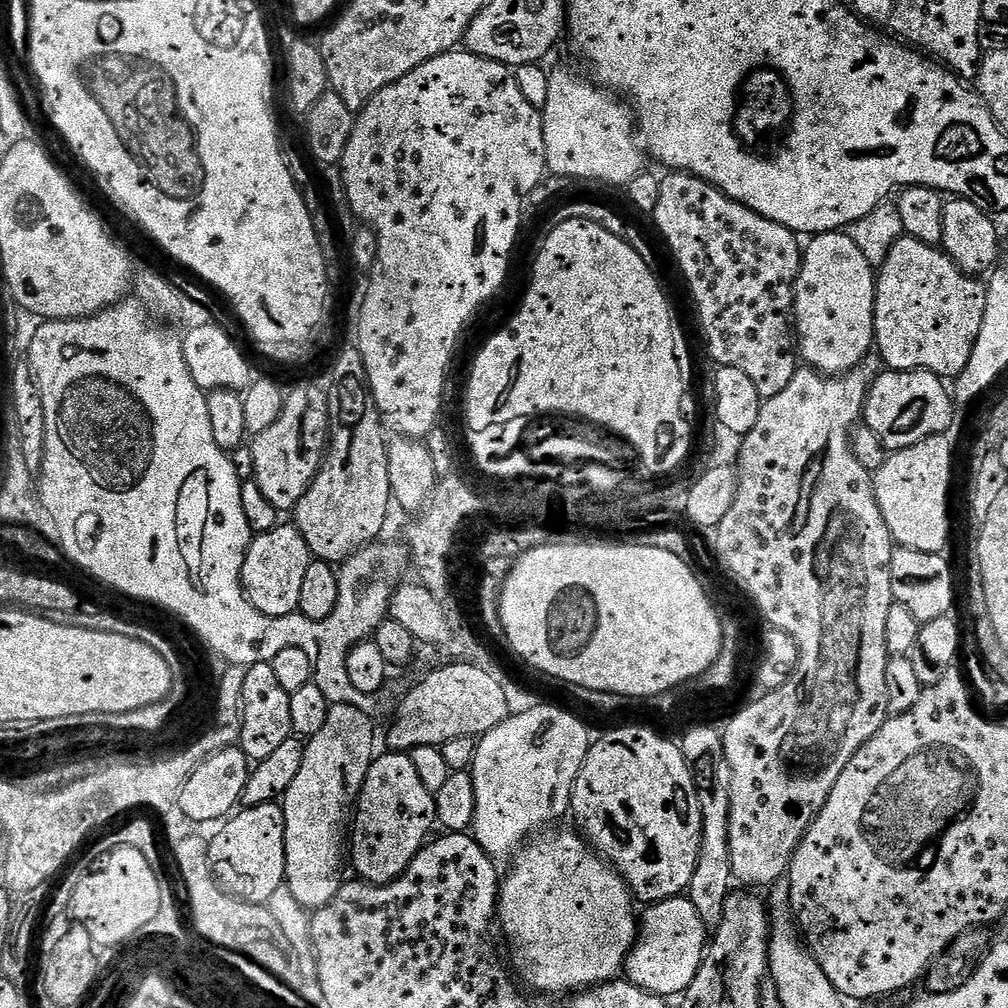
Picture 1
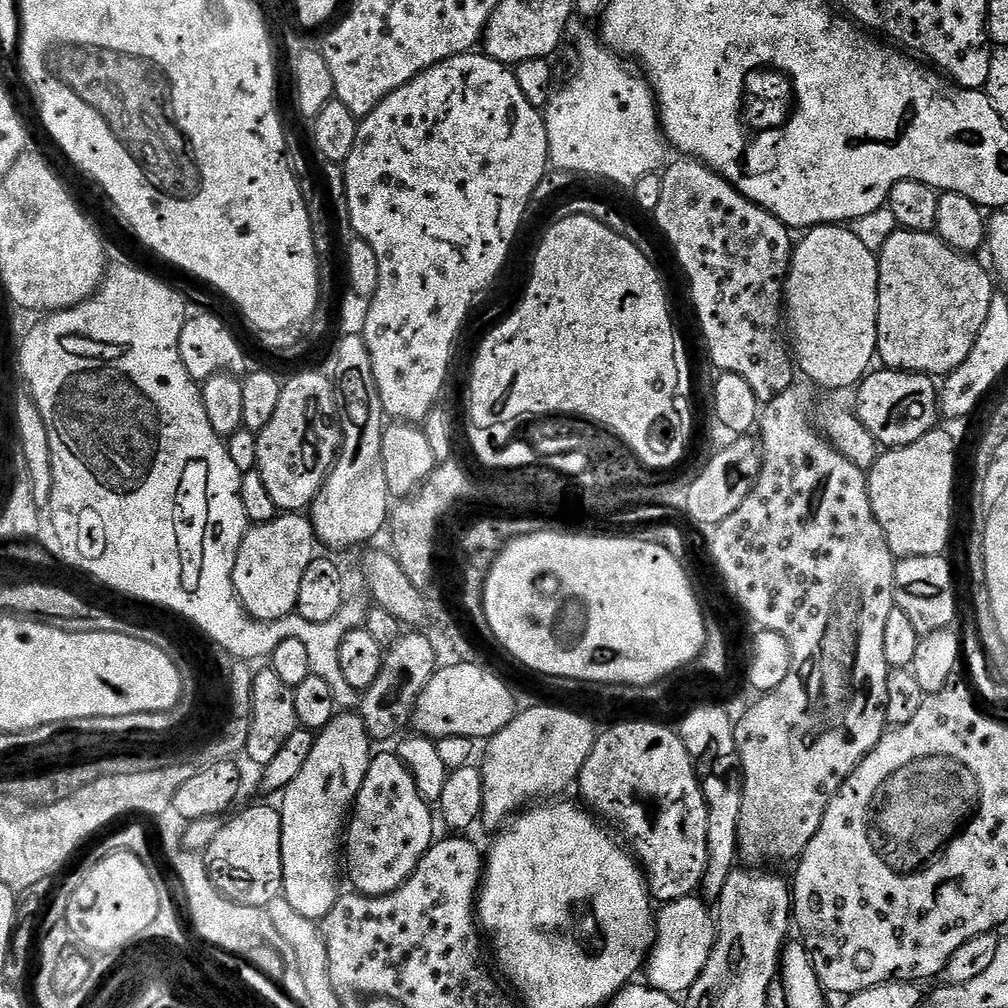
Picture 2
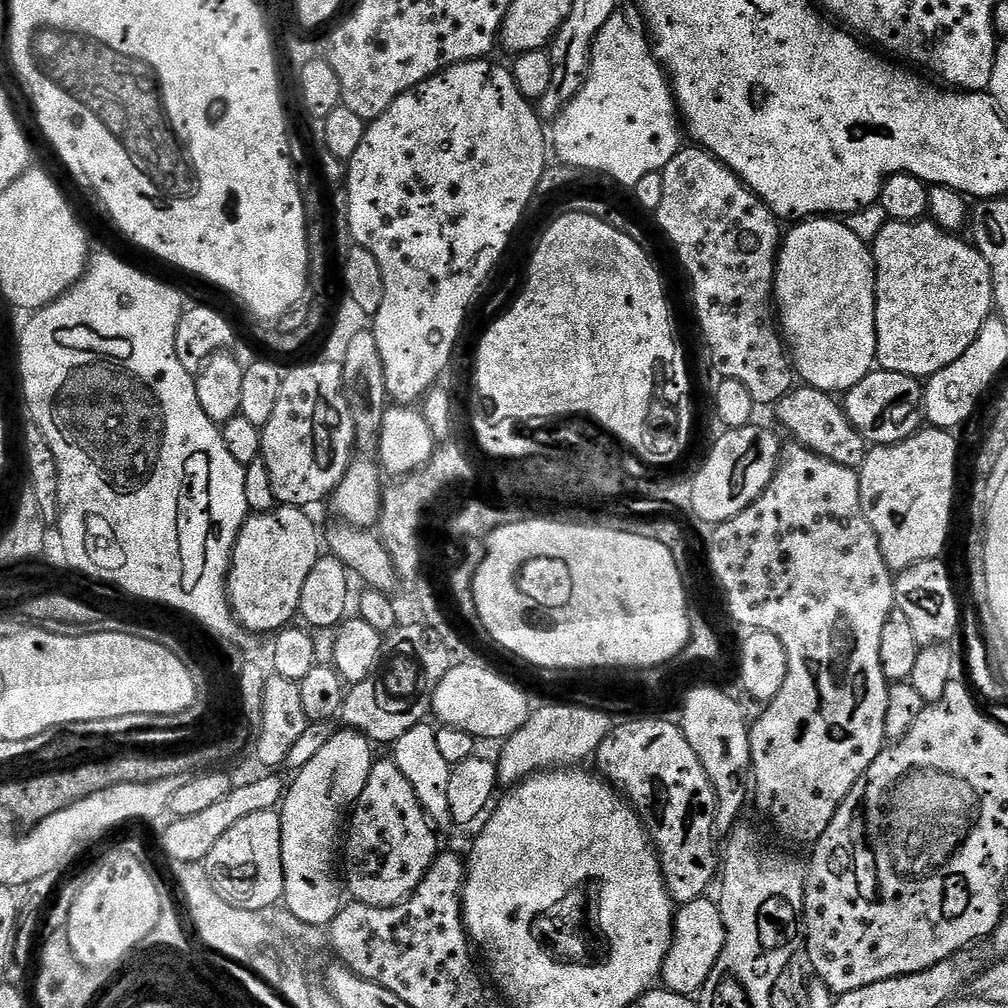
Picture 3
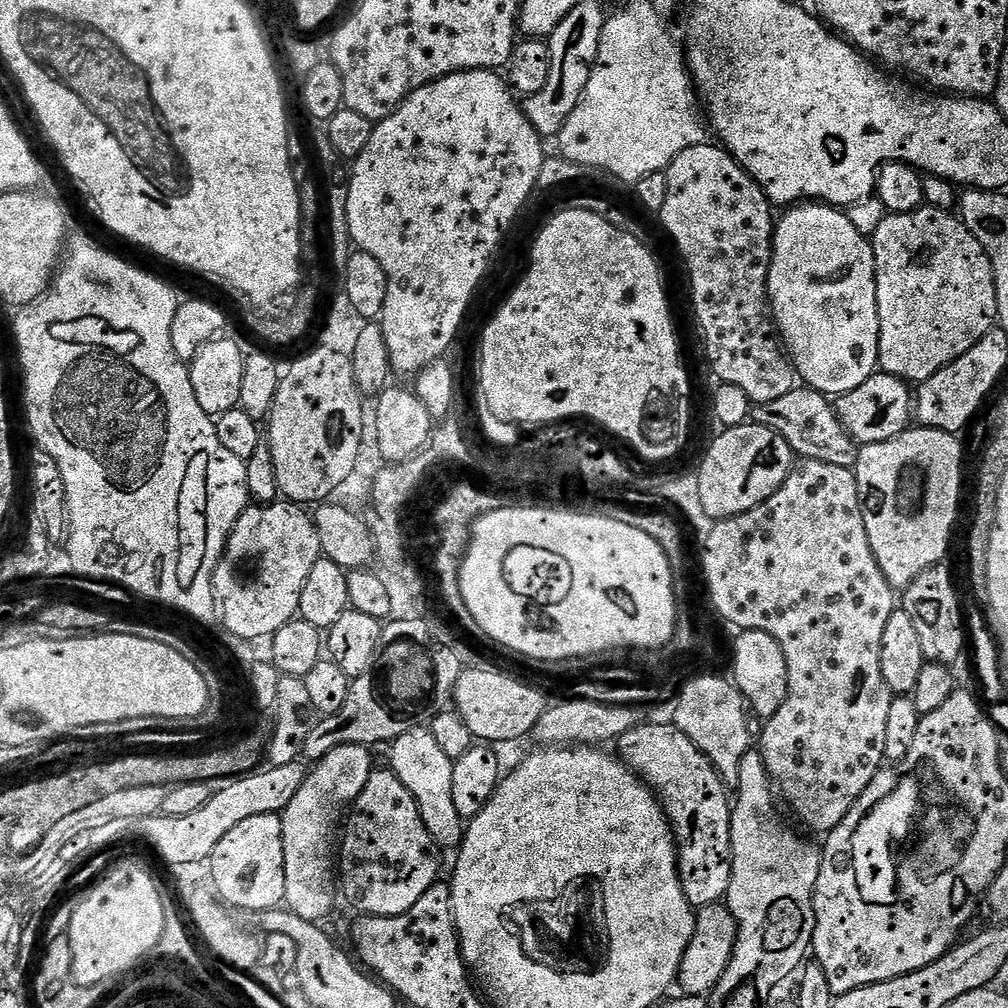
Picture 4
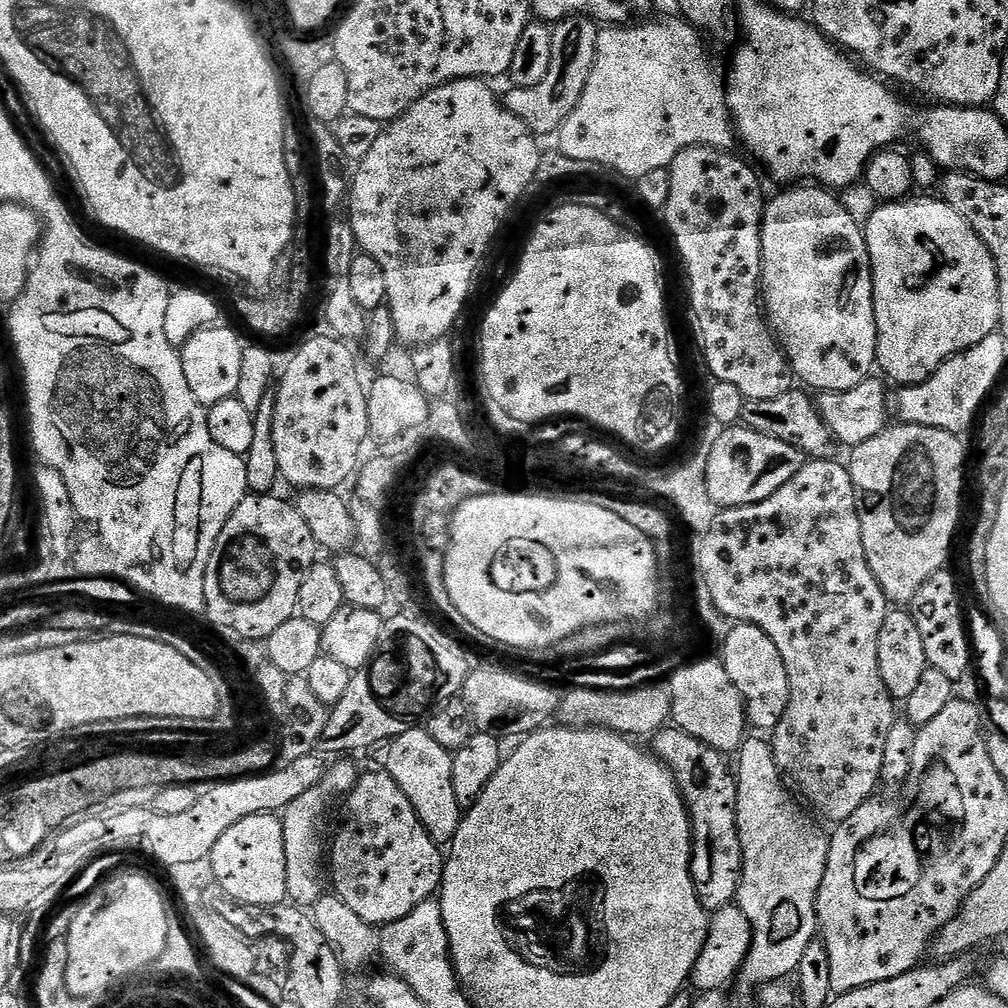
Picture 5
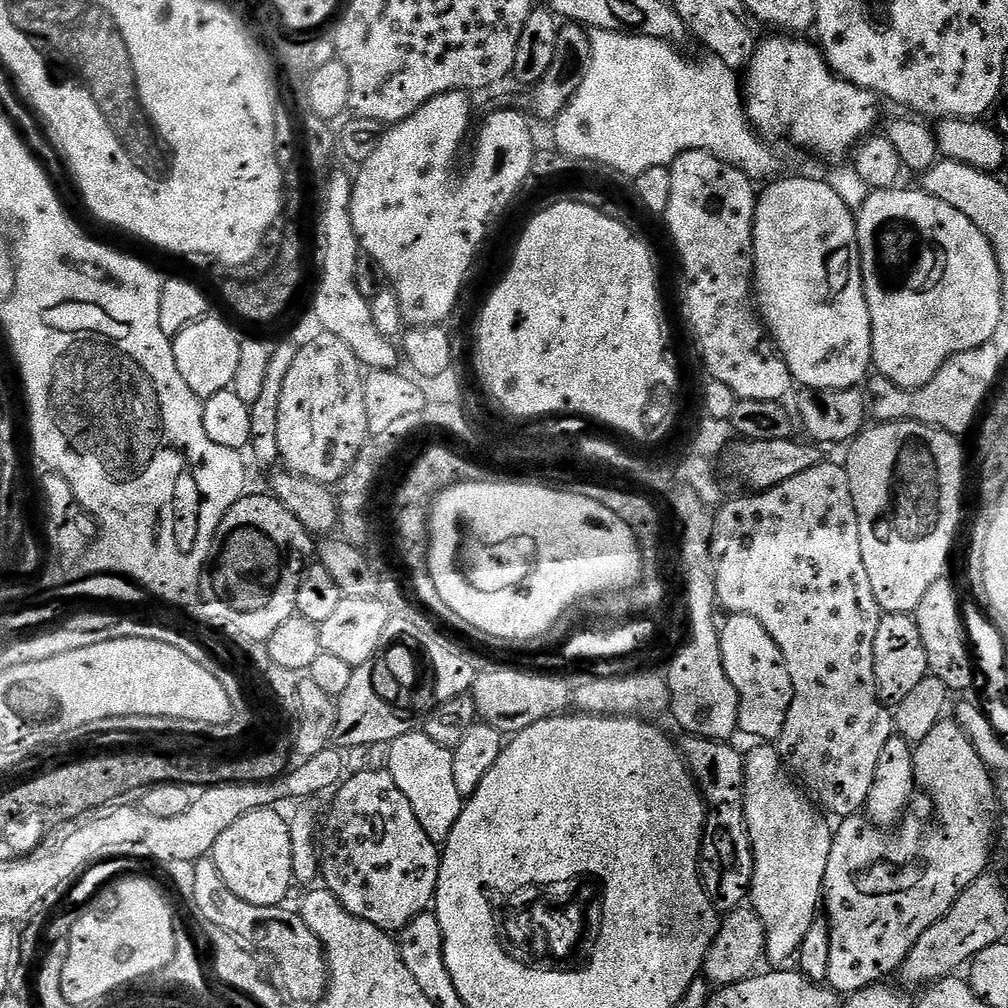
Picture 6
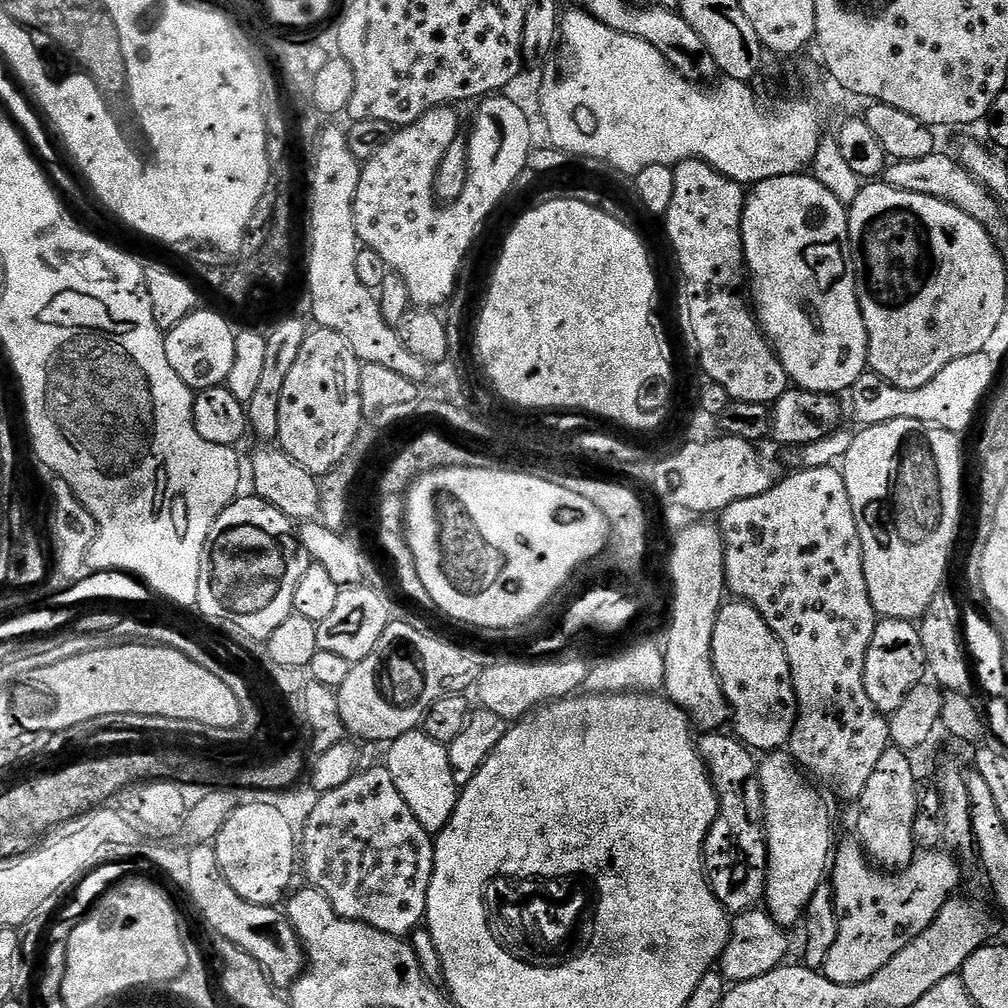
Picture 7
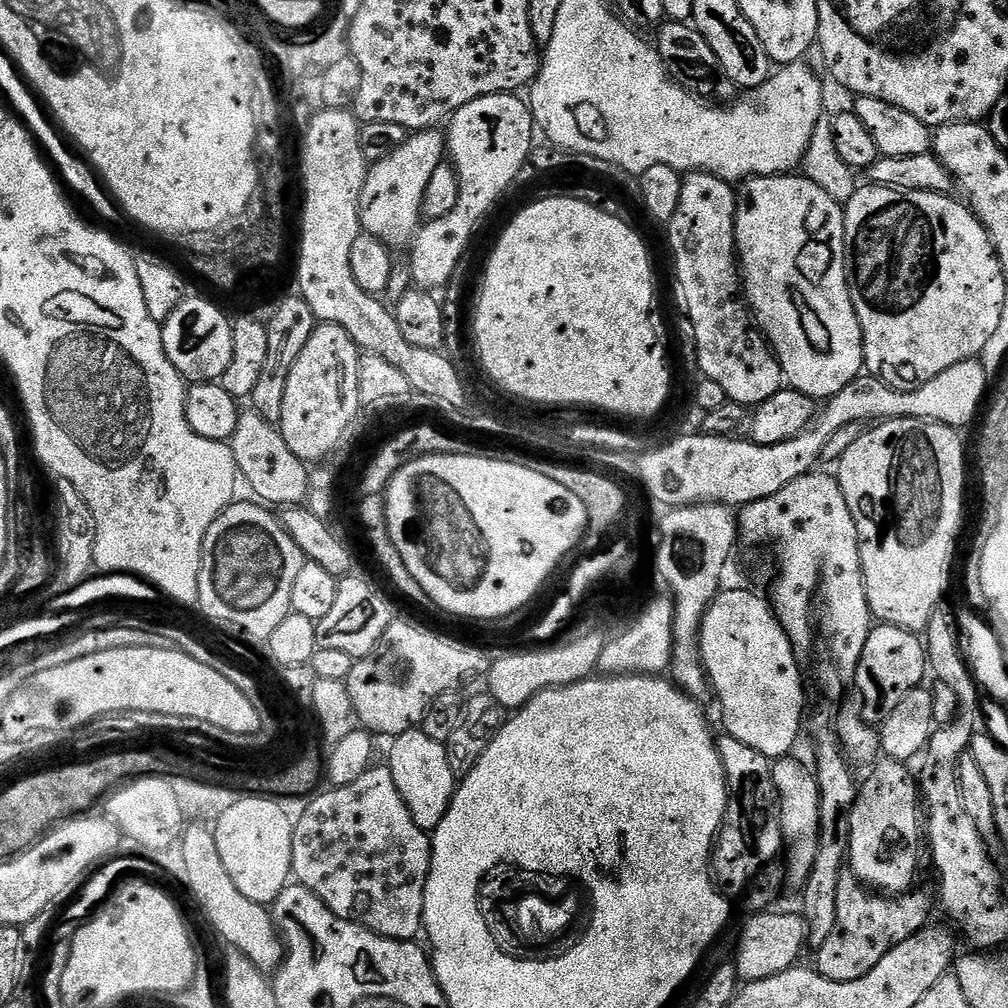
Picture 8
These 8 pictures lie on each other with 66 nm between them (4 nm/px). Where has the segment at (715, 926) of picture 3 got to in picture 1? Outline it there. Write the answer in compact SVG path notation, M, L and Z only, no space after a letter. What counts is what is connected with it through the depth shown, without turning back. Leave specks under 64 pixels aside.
M687 895L657 900L643 909L638 937L626 965L628 981L647 992L665 998L679 997L694 982L710 943L710 929L702 922L694 902Z

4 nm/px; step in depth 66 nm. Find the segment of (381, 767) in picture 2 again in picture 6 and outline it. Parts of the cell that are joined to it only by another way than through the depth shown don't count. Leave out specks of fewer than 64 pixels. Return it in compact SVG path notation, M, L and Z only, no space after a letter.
M387 770L356 772L351 776L352 773L335 789L331 797L333 800L332 809L328 812L328 829L324 832L324 844L322 840L319 849L319 875L323 887L332 892L334 898L338 898L347 912L379 928L399 930L405 928L415 916L429 911L435 901L441 849L430 842L430 838L426 838L426 830L422 830L422 825L418 823L406 794L398 790L398 785Z

